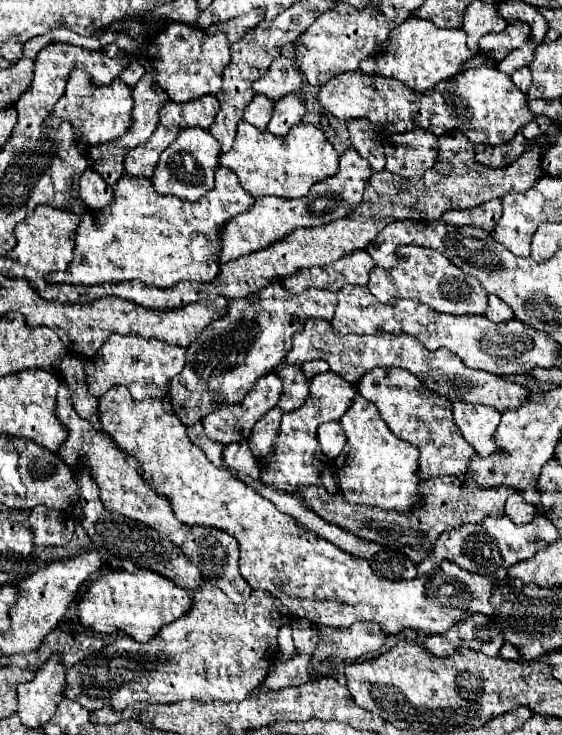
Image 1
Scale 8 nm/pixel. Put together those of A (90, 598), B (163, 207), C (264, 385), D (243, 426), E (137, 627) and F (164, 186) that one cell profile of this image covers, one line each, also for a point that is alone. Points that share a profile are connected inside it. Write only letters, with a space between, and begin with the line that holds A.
A E
B
C D
F

